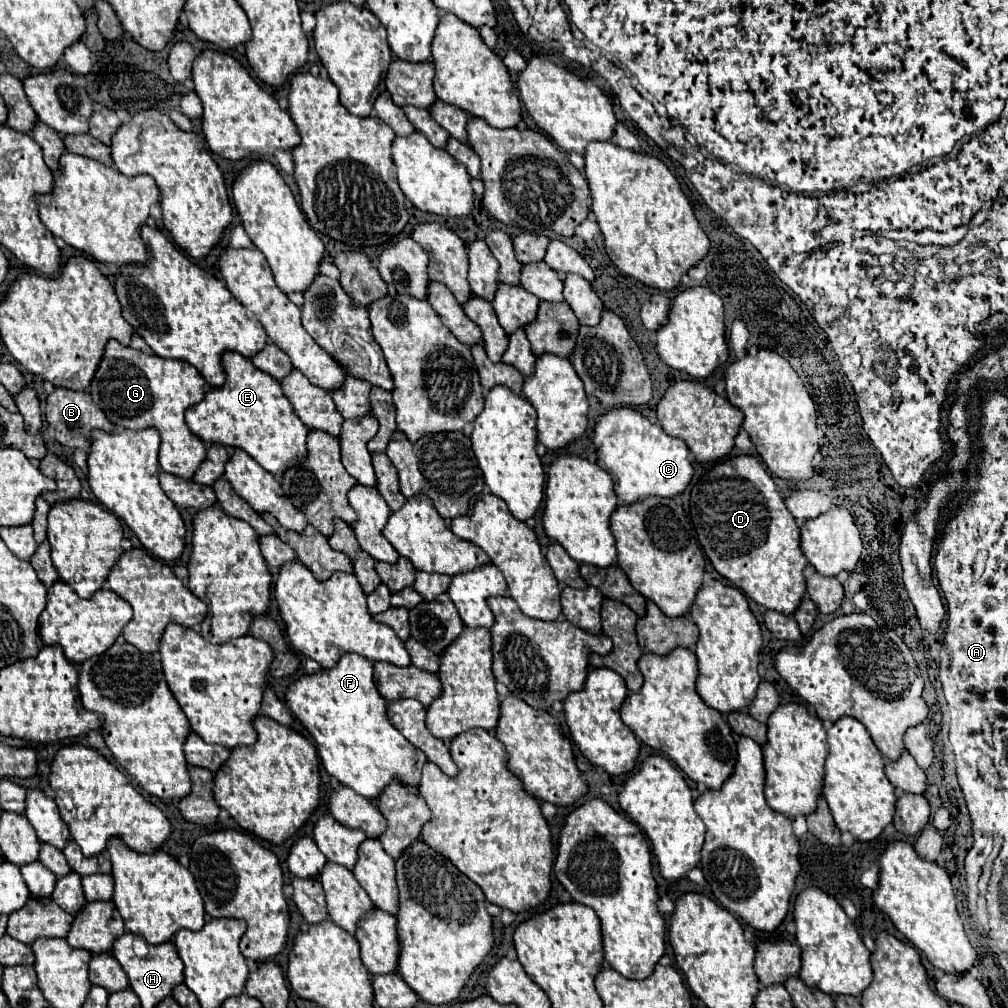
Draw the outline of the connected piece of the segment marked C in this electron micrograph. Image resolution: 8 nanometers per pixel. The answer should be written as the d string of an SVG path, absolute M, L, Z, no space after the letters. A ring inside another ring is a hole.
M619 408L599 416L593 444L599 466L611 474L615 482L615 494L623 504L635 504L649 496L675 498L689 486L693 478L687 444L681 438L667 436L637 410Z

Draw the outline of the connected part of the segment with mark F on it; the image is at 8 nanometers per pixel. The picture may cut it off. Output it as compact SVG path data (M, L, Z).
M345 654L335 668L305 674L287 688L287 706L315 740L325 770L367 800L377 800L393 780L417 788L427 758L387 718L387 700L373 682L373 662Z

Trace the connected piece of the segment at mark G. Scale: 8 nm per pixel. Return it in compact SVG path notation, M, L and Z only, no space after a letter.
M115 340L107 342L103 362L99 364L99 370L95 372L95 378L91 382L93 402L107 414L107 418L115 426L125 430L159 430L161 470L185 480L193 478L199 464L207 456L205 442L199 440L185 424L185 410L199 404L205 398L205 392L205 380L191 364L147 356Z

